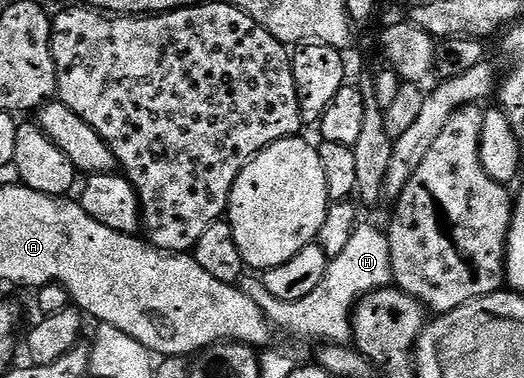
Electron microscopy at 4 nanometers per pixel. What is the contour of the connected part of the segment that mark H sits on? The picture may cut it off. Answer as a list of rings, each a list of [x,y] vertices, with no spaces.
[[[360,222],[357,223],[354,234],[350,234],[350,242],[346,242],[346,247],[342,249],[342,254],[329,259],[328,269],[322,278],[322,282],[318,282],[318,286],[314,286],[314,290],[310,290],[310,294],[306,294],[306,298],[298,298],[294,302],[286,302],[285,300],[274,298],[274,294],[270,294],[270,290],[266,290],[263,279],[256,274],[241,276],[238,287],[250,298],[254,298],[254,302],[258,302],[258,306],[266,314],[268,321],[279,331],[281,328],[282,331],[289,332],[290,335],[297,336],[300,340],[320,340],[319,342],[347,345],[352,340],[351,319],[352,310],[356,307],[356,303],[366,293],[373,292],[379,288],[387,288],[392,283],[390,246],[388,245],[387,235],[381,229],[379,232],[372,224]]]

